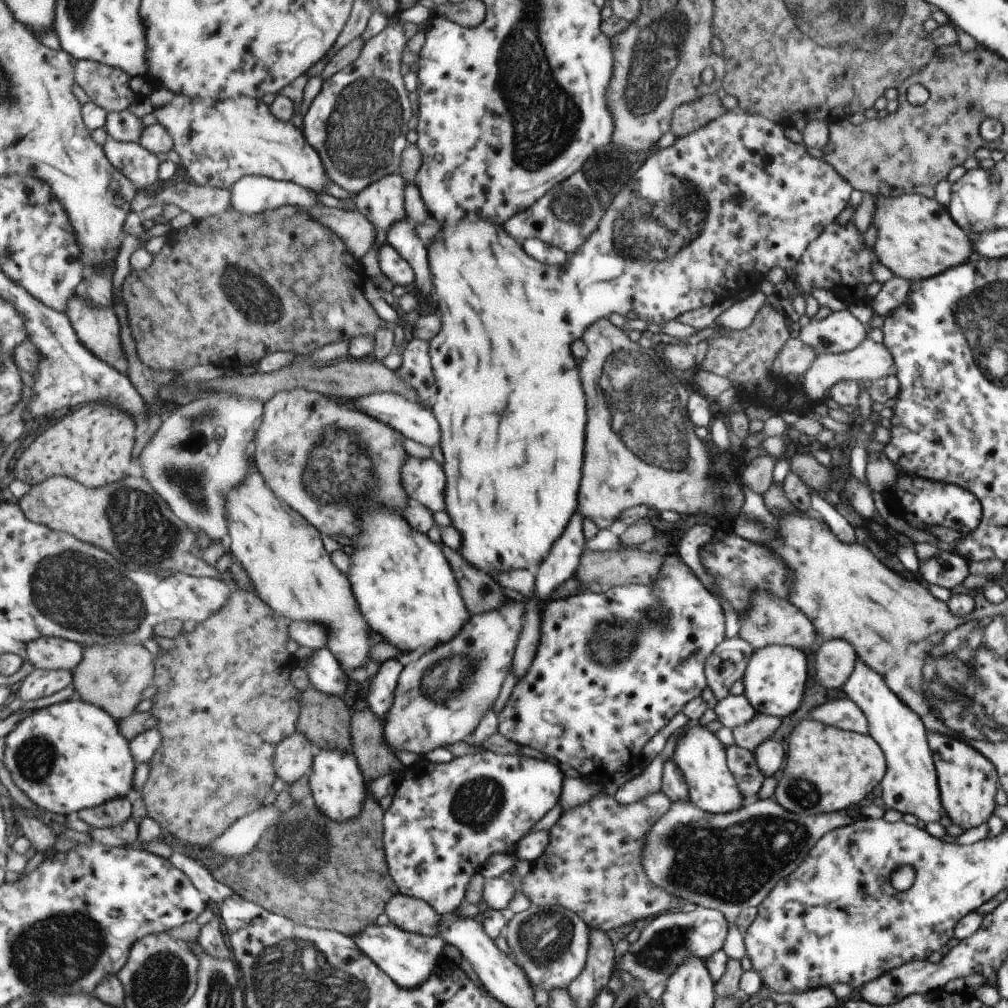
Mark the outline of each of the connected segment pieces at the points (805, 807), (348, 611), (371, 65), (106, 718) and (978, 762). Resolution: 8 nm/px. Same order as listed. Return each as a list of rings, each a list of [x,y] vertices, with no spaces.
[[[811,718],[801,720],[786,740],[785,758],[777,775],[773,800],[781,808],[803,816],[835,812],[857,804],[887,774],[884,753],[879,747],[869,735],[825,726]]]
[[[251,455],[251,470],[249,476],[243,480],[239,489],[231,490],[225,496],[227,504],[227,522],[229,522],[228,548],[247,570],[256,593],[275,612],[285,616],[290,622],[305,621],[321,624],[329,628],[329,646],[333,654],[339,659],[346,674],[351,674],[357,668],[368,667],[369,676],[375,676],[379,665],[370,659],[369,652],[372,648],[369,644],[368,624],[358,611],[358,606],[351,590],[349,590],[349,577],[343,574],[331,560],[323,546],[321,532],[317,530],[300,512],[289,506],[284,500],[277,496],[273,489],[267,484],[265,477],[257,468],[256,460]]]
[[[393,22],[387,25],[377,36],[364,42],[357,58],[347,68],[323,82],[320,93],[314,98],[303,118],[301,127],[303,134],[309,144],[319,152],[330,180],[350,194],[356,195],[380,178],[393,174],[393,170],[399,164],[399,154],[408,143],[405,132],[411,108],[399,70],[403,48],[405,48],[403,24]]]
[[[81,698],[61,701],[43,709],[31,711],[17,728],[5,738],[4,767],[19,788],[39,808],[63,814],[78,813],[85,808],[101,806],[115,798],[134,797],[137,761],[133,758],[132,744],[121,734],[120,723],[104,708]]]
[[[929,732],[929,744],[937,752],[936,776],[941,776],[941,798],[945,815],[953,824],[964,831],[983,824],[993,812],[993,796],[997,786],[995,765],[987,757],[977,752],[969,741],[957,740],[941,733]]]

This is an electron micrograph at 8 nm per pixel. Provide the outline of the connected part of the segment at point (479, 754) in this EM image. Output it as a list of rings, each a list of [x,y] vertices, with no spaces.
[[[476,750],[460,757],[453,757],[446,763],[432,763],[425,756],[419,756],[417,762],[408,766],[403,772],[403,778],[396,781],[396,789],[392,794],[391,804],[384,814],[384,847],[385,860],[387,861],[388,872],[392,876],[392,880],[397,883],[400,893],[415,897],[426,902],[437,912],[437,914],[450,913],[456,910],[462,902],[464,902],[465,886],[472,874],[479,872],[483,862],[495,853],[511,854],[513,844],[517,844],[517,840],[539,820],[547,810],[551,810],[559,798],[561,792],[561,770],[557,766],[553,766],[551,762],[545,760],[537,760],[537,758],[529,758],[528,756],[515,754],[497,754],[489,750]]]

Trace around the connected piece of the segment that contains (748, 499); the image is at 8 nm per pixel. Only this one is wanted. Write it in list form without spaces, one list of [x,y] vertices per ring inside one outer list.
[[[748,489],[743,491],[743,506],[730,523],[730,530],[745,540],[767,545],[779,534],[778,518],[767,510],[762,496]]]

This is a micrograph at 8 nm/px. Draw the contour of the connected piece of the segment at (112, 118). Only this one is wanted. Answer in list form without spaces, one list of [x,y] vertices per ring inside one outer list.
[[[127,108],[121,112],[109,112],[105,128],[108,134],[119,142],[139,143],[146,126],[141,118]]]

